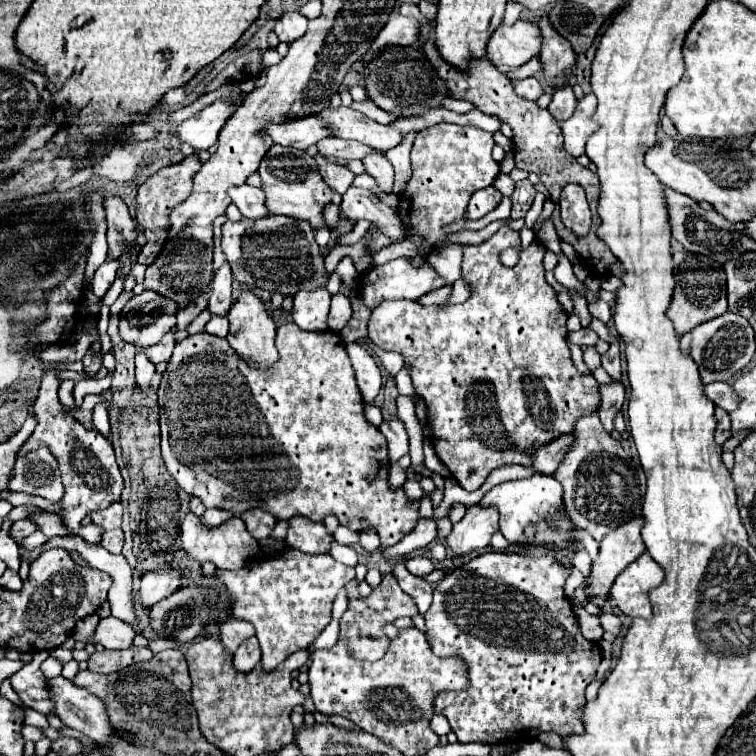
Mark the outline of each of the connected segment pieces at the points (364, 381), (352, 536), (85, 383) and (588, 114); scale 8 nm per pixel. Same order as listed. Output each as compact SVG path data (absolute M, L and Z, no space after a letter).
M348 344L348 354L356 370L356 382L366 402L372 402L382 388L382 374L372 354L360 344Z
M340 525L334 532L334 540L340 544L354 544L359 540L359 533L350 530L346 526Z
M108 374L108 376L102 378L102 380L90 380L90 378L80 380L80 382L74 386L74 392L72 392L72 396L74 396L74 400L76 400L76 406L82 404L82 398L84 398L86 394L102 394L102 392L106 392L106 390L110 388L110 382L112 382L112 374Z
M586 94L586 98L578 102L576 112L572 114L572 118L568 118L566 122L560 124L562 134L564 134L564 150L568 154L572 154L574 158L584 154L586 140L596 130L596 124L592 122L594 110L596 110L596 96L594 94Z

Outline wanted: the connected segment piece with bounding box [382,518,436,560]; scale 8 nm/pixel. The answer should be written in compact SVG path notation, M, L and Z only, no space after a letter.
M420 518L420 522L416 524L416 530L412 530L412 534L404 536L398 544L390 546L390 548L382 548L382 556L386 560L398 560L398 558L406 558L408 554L412 554L414 550L426 548L430 542L436 540L436 520L426 520Z

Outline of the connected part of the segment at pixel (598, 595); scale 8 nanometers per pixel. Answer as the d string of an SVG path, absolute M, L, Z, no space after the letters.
M632 518L624 526L612 530L600 542L600 554L592 562L592 574L588 578L588 594L594 598L594 604L602 606L616 576L646 552L644 540L640 536L642 526L644 518Z

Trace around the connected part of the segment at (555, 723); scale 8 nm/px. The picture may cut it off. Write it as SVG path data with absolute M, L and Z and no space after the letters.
M486 552L484 556L476 556L470 560L472 570L466 566L460 566L452 570L440 584L436 584L434 590L434 602L430 610L424 614L426 628L430 634L430 648L436 656L460 656L468 668L468 688L460 692L440 692L434 700L434 714L442 714L448 718L452 732L458 736L458 742L482 742L482 744L500 744L500 742L512 742L512 740L534 740L540 732L556 732L560 736L578 734L582 732L582 714L580 708L584 706L584 690L596 678L596 670L602 660L600 646L596 642L590 642L582 636L578 620L574 616L570 598L564 594L564 582L570 576L570 570L556 564L550 556L528 556L528 554L506 554L506 552Z

